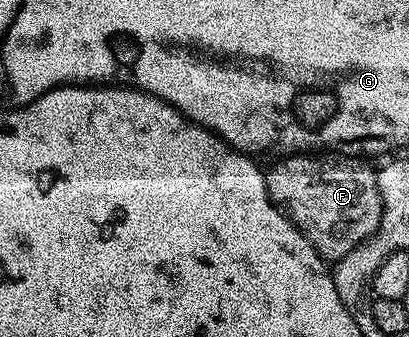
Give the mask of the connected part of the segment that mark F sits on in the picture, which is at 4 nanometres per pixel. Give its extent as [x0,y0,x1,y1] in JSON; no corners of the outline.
[265,155,382,263]

